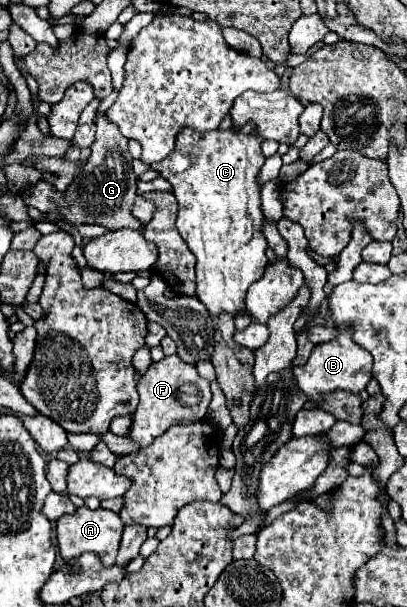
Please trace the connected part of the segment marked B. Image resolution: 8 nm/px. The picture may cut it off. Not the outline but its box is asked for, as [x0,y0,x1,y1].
[294,324,372,402]

